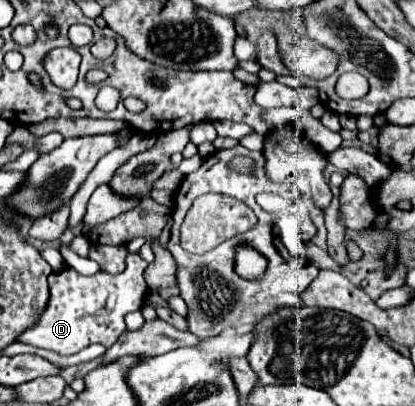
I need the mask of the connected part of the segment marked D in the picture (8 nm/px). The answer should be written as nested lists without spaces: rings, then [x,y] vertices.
[[[128,253],[126,269],[118,275],[98,271],[94,277],[82,277],[70,267],[50,273],[50,301],[36,325],[32,325],[32,329],[26,329],[16,341],[60,355],[78,353],[92,343],[112,347],[126,329],[124,315],[138,311],[144,303],[144,297],[148,293],[148,285],[144,281],[146,267],[148,263],[140,257],[140,253]]]

